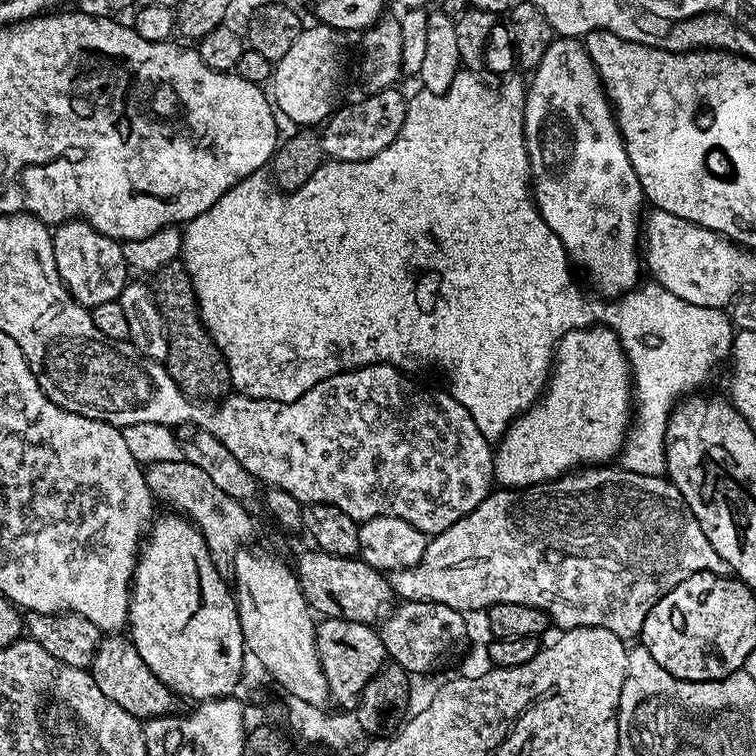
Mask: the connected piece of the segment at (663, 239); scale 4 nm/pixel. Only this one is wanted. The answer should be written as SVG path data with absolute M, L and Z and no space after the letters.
M650 212L648 225L643 225L642 232L645 237L648 235L646 268L652 271L651 279L670 290L670 294L682 298L682 302L690 302L694 306L724 308L731 305L741 287L739 284L744 280L744 268L752 264L753 253L741 251L736 260L737 245L719 233L672 213Z

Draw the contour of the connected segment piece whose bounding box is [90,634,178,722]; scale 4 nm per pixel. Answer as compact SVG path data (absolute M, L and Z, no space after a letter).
M108 634L101 639L100 649L94 654L94 662L91 666L94 682L98 682L98 690L106 694L122 710L126 710L137 720L145 722L147 720L158 719L160 716L171 716L177 711L176 703L178 697L175 692L169 690L164 683L156 677L142 662L142 654L134 647L131 639L125 638L120 634Z

